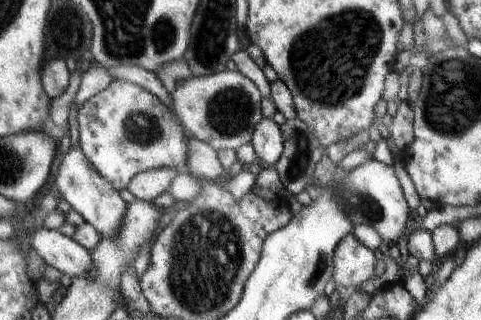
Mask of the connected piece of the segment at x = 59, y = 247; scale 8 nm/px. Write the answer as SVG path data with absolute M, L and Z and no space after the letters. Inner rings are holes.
M36 227L32 233L30 233L30 246L32 252L36 252L40 259L44 259L45 262L54 266L56 270L62 272L62 274L68 274L68 276L83 277L89 275L90 271L93 271L93 258L81 244L78 244L72 237L68 238L58 232L58 229L49 229L46 227Z

